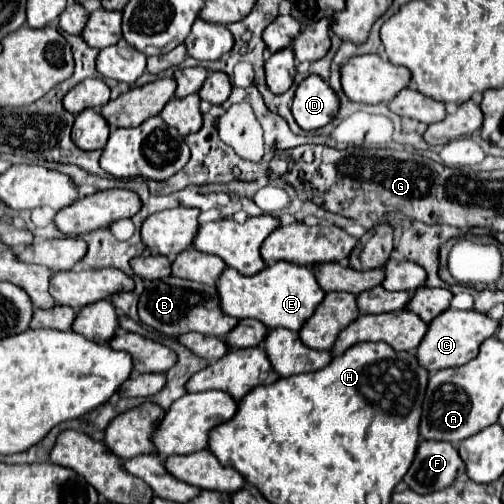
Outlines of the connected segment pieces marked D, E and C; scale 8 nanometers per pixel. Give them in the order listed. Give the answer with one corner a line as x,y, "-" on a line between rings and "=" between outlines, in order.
316,74
304,78
294,94
292,116
302,130
318,130
338,114
338,96
=
276,262
254,276
244,276
234,268
226,268
218,280
222,310
234,318
254,318
272,328
288,328
298,332
302,324
316,312
326,292
318,286
314,272
292,262
=
448,308
446,312
442,312
440,316
436,316
430,322
428,334
424,336
422,344
416,350
418,362
430,372
436,372
436,370
442,370
442,368
452,368
452,366
462,366
462,364
470,362
472,358
476,358
480,344
486,338
494,336
496,330
498,330
498,322
492,320
490,316
482,314
482,312

